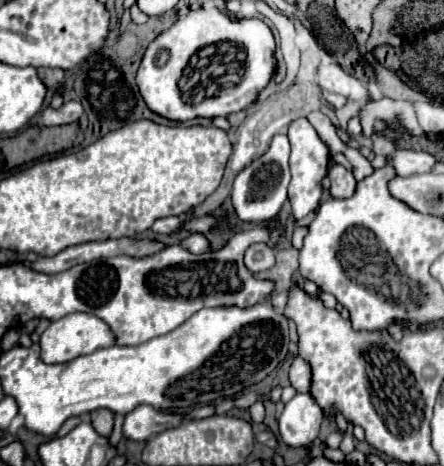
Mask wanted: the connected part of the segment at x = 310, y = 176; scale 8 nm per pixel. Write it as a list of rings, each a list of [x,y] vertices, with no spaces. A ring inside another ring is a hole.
[[[298,118],[288,126],[288,140],[292,146],[290,152],[290,186],[288,186],[288,200],[292,206],[292,216],[296,220],[304,218],[308,212],[316,210],[322,198],[322,178],[328,172],[328,162],[330,162],[330,152],[328,146],[318,138],[316,130],[310,126],[306,118]]]

